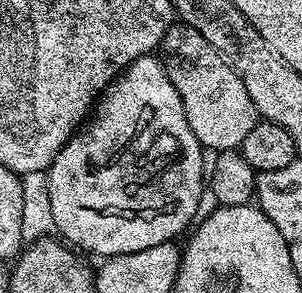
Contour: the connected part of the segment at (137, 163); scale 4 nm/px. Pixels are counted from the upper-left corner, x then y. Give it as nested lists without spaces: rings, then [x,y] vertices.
[[[154,54],[136,58],[136,62],[132,62],[129,68],[125,68],[106,88],[106,91],[98,97],[92,109],[92,115],[60,150],[60,154],[56,154],[56,158],[46,172],[48,199],[52,202],[52,218],[57,235],[67,245],[73,246],[83,253],[95,252],[96,255],[100,256],[99,258],[132,254],[136,251],[148,250],[149,247],[160,246],[161,243],[173,241],[182,231],[185,233],[191,227],[190,219],[198,212],[198,203],[202,200],[202,192],[204,196],[202,155],[204,155],[202,144],[196,138],[196,134],[192,134],[192,130],[188,126],[188,118],[184,114],[180,94],[176,94],[176,88],[172,86],[161,59]]]

